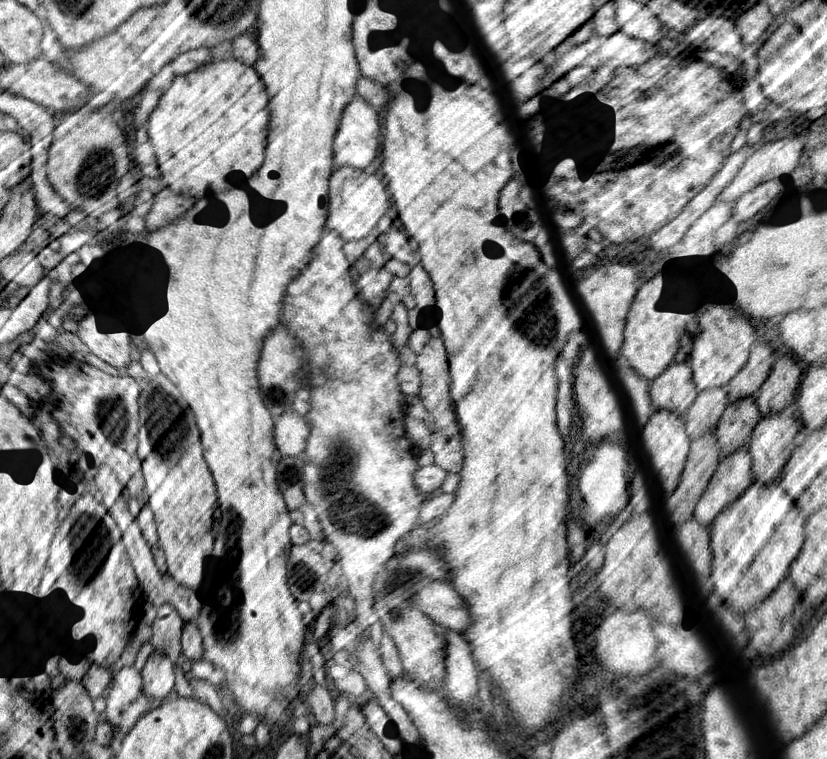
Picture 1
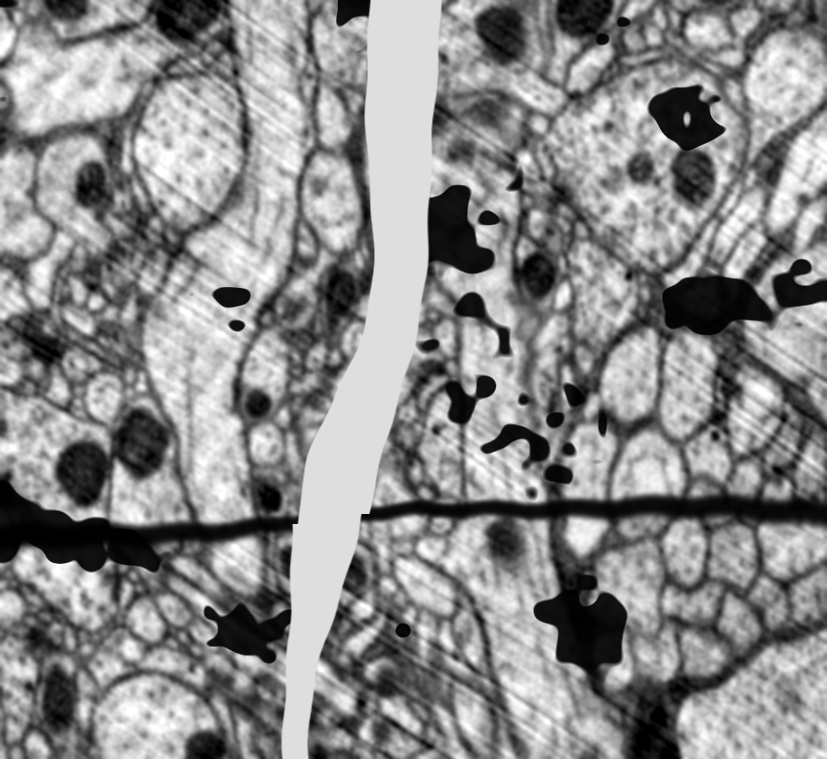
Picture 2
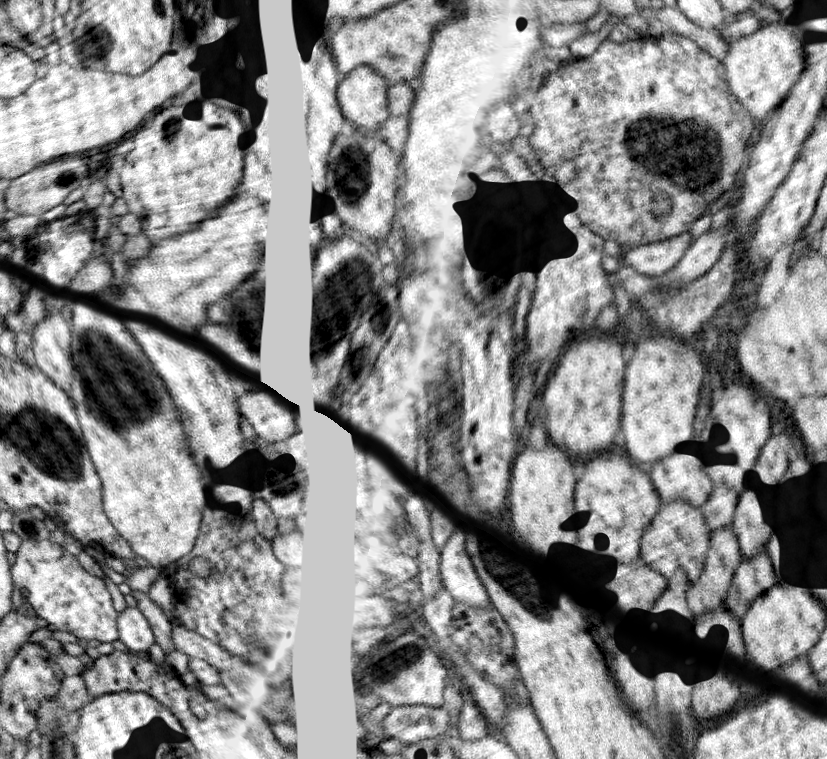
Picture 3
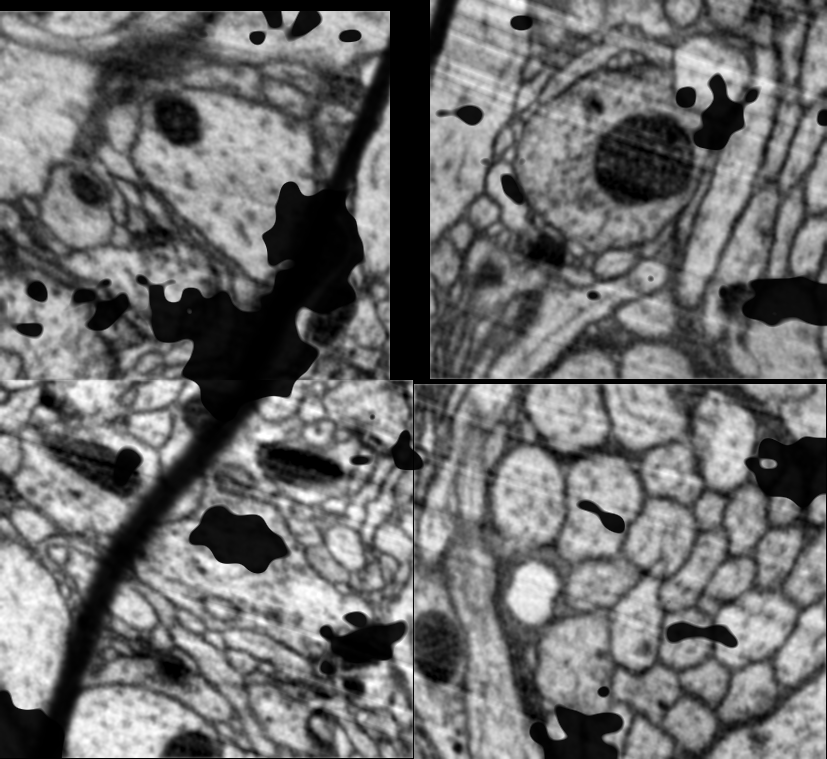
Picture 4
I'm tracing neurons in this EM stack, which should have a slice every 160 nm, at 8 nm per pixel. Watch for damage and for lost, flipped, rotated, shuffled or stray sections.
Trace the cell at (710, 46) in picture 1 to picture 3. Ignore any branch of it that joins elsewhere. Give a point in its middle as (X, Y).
(695, 0)

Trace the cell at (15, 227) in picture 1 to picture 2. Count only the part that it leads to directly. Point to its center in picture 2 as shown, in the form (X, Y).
(5, 301)

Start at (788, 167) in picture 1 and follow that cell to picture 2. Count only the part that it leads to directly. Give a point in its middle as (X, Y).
(749, 210)

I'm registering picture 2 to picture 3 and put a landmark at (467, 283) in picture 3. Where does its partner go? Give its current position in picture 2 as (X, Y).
(510, 317)

